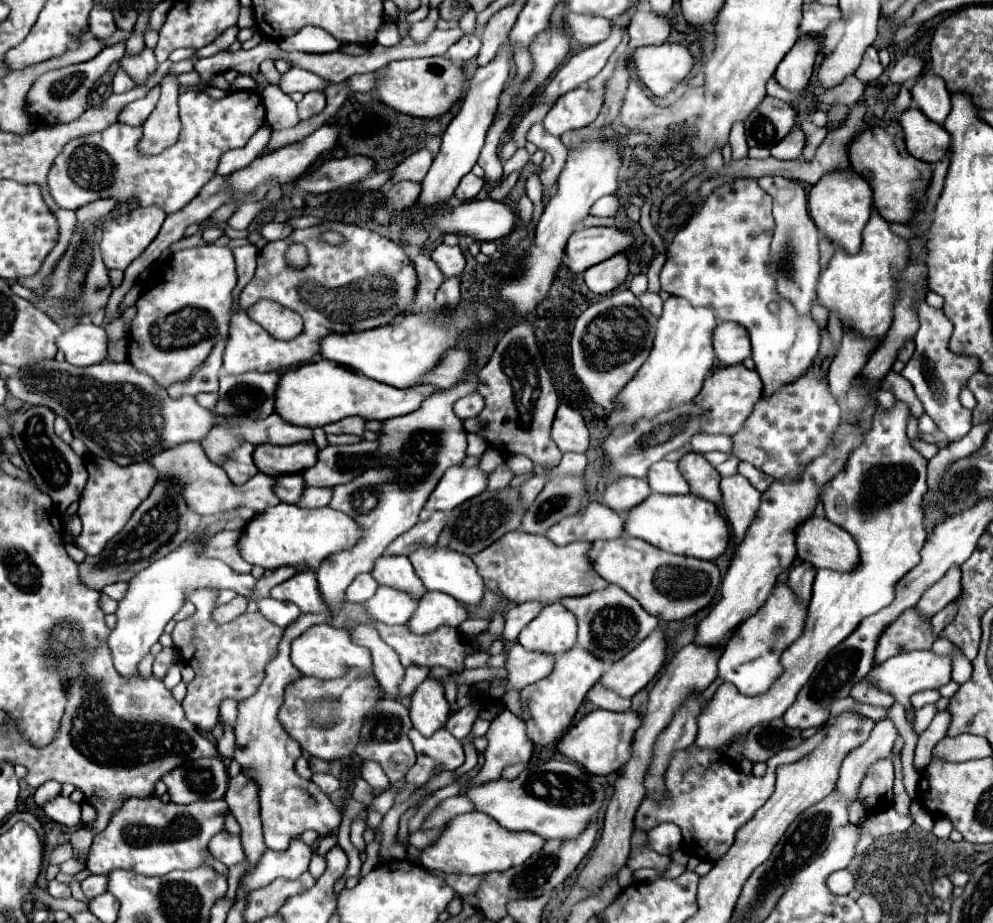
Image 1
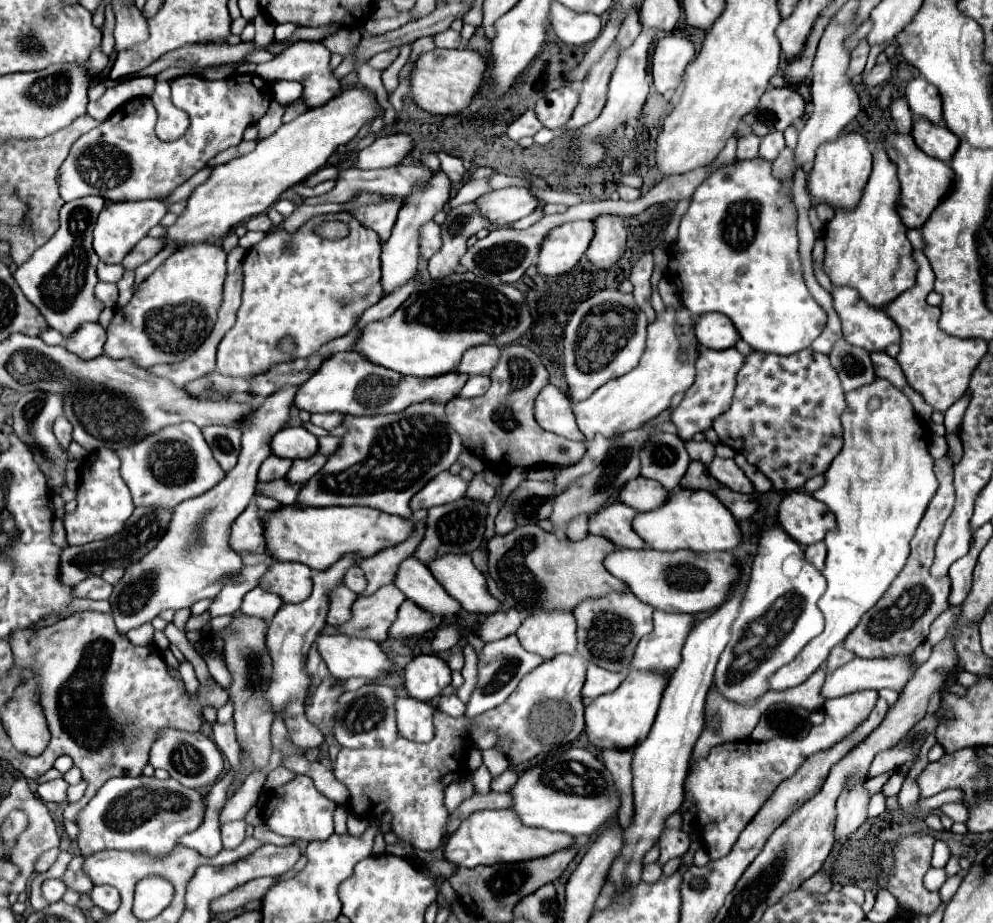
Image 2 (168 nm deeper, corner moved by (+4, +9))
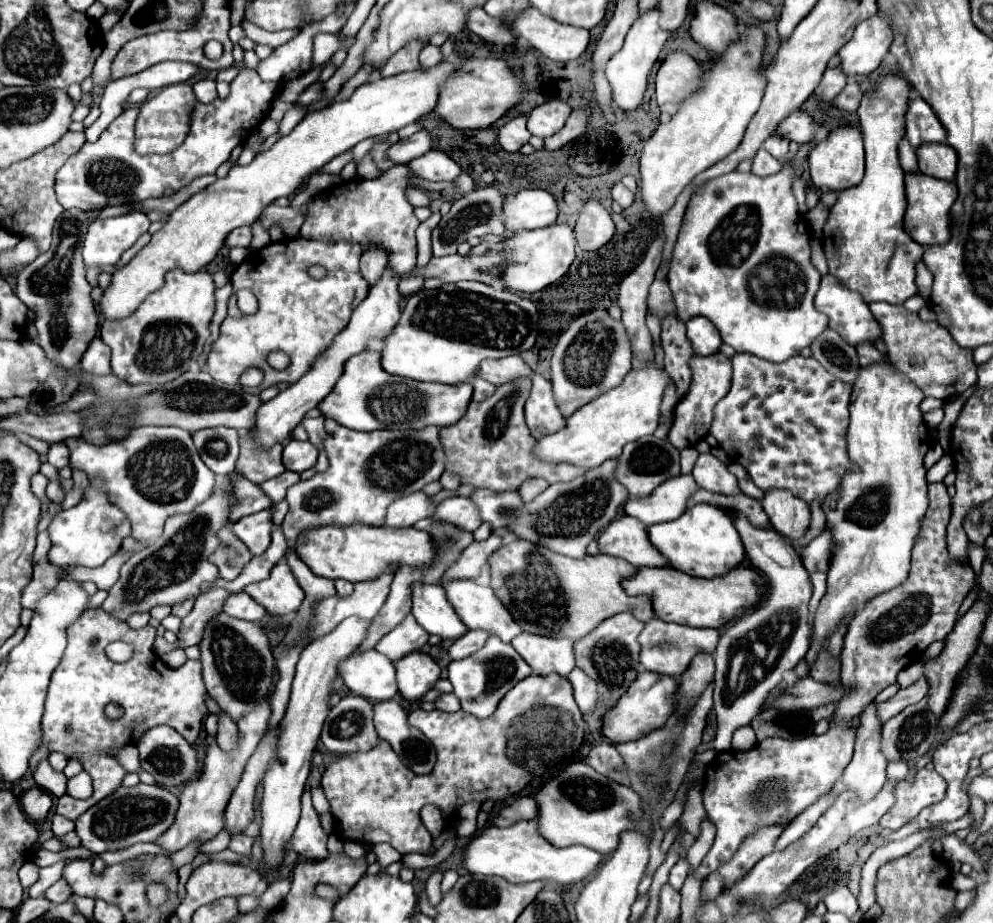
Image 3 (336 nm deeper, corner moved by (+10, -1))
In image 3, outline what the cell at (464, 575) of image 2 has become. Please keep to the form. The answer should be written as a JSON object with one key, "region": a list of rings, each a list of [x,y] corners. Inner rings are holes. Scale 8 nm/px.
{"region":[[[452,579],[452,581],[444,581],[442,583],[446,597],[450,601],[450,605],[454,607],[454,611],[458,613],[458,617],[462,619],[462,623],[468,629],[486,629],[496,633],[504,643],[510,643],[516,635],[522,633],[522,629],[514,623],[512,615],[508,613],[506,607],[502,607],[500,599],[496,599],[494,591],[490,587],[482,587],[478,585],[474,579]]]}

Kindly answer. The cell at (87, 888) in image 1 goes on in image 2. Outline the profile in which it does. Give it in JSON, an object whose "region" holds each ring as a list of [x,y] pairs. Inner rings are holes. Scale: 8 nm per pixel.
{"region":[[[80,855],[74,857],[74,859],[70,861],[66,873],[62,875],[62,881],[64,881],[64,885],[66,885],[68,889],[74,889],[74,891],[78,891],[78,893],[90,893],[94,885],[90,883],[88,875],[82,871],[82,861],[84,861],[84,859],[82,859]]]}

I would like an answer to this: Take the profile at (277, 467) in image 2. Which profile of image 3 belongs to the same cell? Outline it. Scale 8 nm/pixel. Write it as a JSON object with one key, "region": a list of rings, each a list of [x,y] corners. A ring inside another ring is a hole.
{"region":[[[242,435],[240,437],[240,459],[236,465],[248,481],[260,485],[284,471],[282,445],[276,445],[272,447],[272,451],[264,451],[264,455],[260,455],[260,451],[256,451],[256,445],[248,443],[248,435]]]}

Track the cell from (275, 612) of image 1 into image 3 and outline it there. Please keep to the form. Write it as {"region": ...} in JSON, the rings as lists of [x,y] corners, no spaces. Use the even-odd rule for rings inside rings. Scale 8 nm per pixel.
{"region":[[[244,591],[228,597],[228,603],[224,605],[224,613],[228,613],[230,617],[236,617],[236,619],[244,619],[244,621],[260,621],[266,615],[264,607],[260,607],[260,603],[256,603]]]}

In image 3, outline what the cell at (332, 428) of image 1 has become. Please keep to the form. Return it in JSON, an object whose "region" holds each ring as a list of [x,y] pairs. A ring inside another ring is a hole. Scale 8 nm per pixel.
{"region":[[[316,417],[316,419],[304,419],[304,421],[302,421],[302,425],[304,425],[304,429],[306,429],[306,433],[308,433],[310,441],[312,441],[314,445],[322,445],[322,441],[324,441],[324,437],[326,437],[326,429],[324,429],[324,417]]]}

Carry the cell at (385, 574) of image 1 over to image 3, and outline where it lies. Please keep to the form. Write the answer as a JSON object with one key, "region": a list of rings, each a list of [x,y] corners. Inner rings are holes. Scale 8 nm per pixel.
{"region":[[[412,583],[412,615],[430,633],[442,639],[458,639],[468,631],[440,585]]]}

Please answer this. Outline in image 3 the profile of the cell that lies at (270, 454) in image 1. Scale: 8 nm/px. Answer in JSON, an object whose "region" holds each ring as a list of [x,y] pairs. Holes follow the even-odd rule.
{"region":[[[290,439],[282,453],[284,467],[290,471],[296,471],[296,473],[302,473],[302,471],[314,467],[316,459],[318,459],[318,449],[310,441]]]}

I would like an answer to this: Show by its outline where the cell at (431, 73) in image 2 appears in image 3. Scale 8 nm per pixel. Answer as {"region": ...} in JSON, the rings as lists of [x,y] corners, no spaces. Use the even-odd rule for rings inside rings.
{"region":[[[466,59],[442,85],[434,113],[454,129],[484,129],[498,121],[524,95],[524,85],[500,59]]]}

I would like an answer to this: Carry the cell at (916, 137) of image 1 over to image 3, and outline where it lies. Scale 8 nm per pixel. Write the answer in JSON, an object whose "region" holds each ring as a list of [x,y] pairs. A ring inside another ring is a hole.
{"region":[[[922,143],[920,149],[916,149],[918,155],[918,171],[936,179],[946,179],[946,181],[954,181],[956,175],[956,151],[952,151],[952,147],[948,147],[946,143]]]}

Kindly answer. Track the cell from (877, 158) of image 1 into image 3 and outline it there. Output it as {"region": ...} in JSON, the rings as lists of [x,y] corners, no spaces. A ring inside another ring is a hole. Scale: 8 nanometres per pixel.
{"region":[[[906,173],[906,201],[908,209],[904,215],[906,233],[920,245],[934,245],[948,241],[948,211],[956,201],[956,183],[940,181],[922,173]]]}

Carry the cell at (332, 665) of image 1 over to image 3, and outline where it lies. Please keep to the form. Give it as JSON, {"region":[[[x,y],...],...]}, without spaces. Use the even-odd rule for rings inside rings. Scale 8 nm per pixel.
{"region":[[[376,649],[358,651],[338,663],[338,675],[344,685],[370,701],[386,701],[398,693],[394,663]]]}

